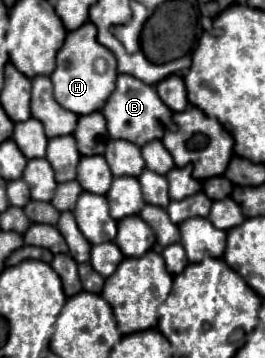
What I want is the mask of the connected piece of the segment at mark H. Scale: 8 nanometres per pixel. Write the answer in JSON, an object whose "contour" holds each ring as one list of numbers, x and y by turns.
{"contour":[[86,22,76,32,68,32,64,46,56,54,56,70,50,78,54,84,56,102,66,110,84,116,104,108,108,96,116,88,116,76,118,72,114,54,96,40,96,26]]}

